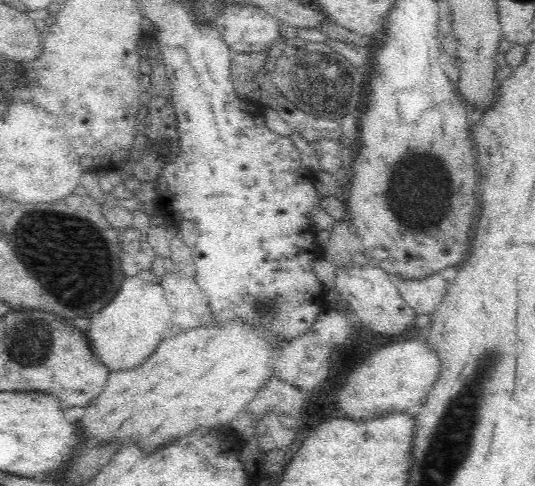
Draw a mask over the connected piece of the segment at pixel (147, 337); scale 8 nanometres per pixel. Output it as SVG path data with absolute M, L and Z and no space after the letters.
M133 277L133 283L141 283L141 287L125 287L123 281L119 295L109 305L105 305L103 311L91 315L89 329L85 331L93 353L111 371L139 367L157 349L169 319L169 305L163 297L163 289L155 283L141 281L139 277Z

